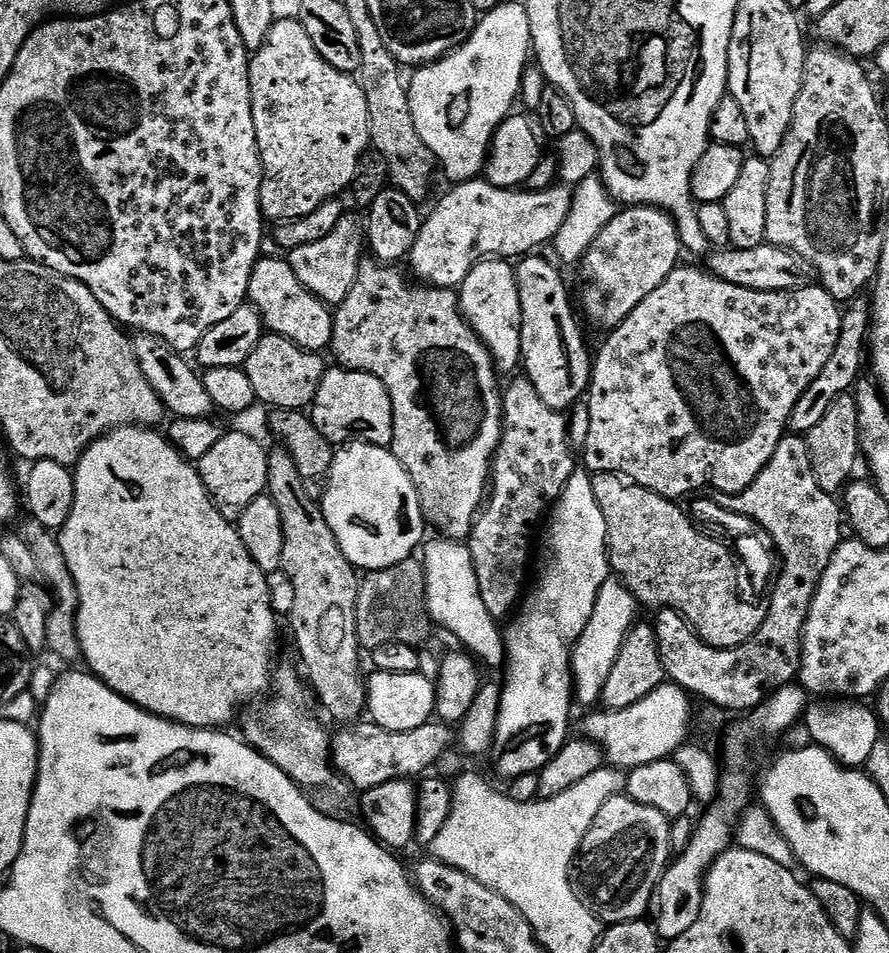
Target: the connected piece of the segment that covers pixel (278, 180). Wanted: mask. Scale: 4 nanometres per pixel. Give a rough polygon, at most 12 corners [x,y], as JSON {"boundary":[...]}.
{"boundary":[[277,19],[248,65],[265,221],[314,214],[369,151],[359,79]]}

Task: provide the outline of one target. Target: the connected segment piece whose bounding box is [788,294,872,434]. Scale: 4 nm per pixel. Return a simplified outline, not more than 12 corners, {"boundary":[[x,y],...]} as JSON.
{"boundary":[[861,294],[822,374],[798,398],[789,429],[807,434],[866,368],[872,305]]}

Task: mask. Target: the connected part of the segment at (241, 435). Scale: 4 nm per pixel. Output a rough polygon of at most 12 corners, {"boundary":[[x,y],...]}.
{"boundary":[[225,431],[198,471],[218,514],[239,522],[268,486],[268,454]]}

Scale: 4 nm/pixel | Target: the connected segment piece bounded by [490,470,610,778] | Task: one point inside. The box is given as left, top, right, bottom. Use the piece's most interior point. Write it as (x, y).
(536, 703)

